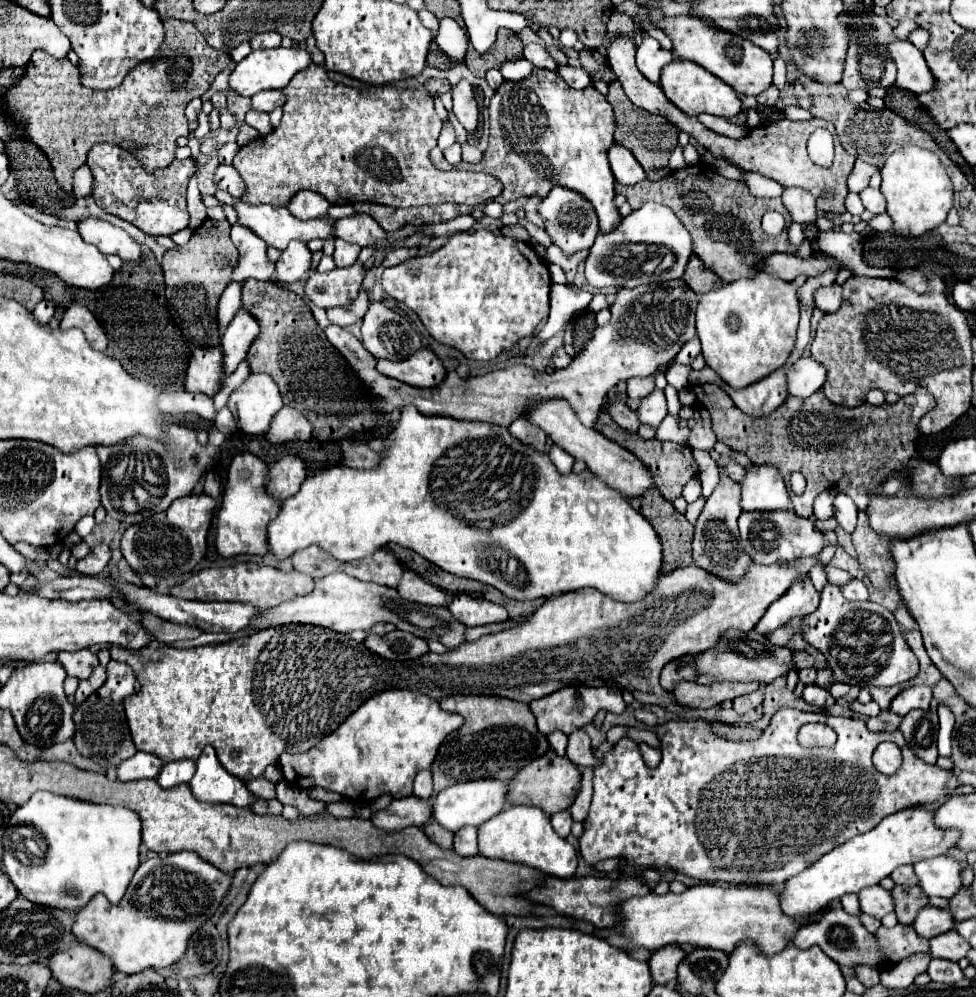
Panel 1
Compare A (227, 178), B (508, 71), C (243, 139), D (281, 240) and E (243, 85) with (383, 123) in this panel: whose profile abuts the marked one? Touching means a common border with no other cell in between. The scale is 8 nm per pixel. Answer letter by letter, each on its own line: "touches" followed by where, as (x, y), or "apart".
A: touches (241, 178)
B: apart
C: touches (249, 141)
D: touches (261, 203)
E: touches (296, 74)

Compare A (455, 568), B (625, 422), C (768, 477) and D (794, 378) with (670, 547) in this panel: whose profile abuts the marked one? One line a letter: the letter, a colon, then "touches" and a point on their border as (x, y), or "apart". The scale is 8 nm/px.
A: touches (652, 527)
B: apart
C: apart
D: apart

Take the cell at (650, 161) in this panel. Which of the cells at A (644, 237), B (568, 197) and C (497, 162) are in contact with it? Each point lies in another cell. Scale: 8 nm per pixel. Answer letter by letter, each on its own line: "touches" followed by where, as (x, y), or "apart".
A: apart
B: apart
C: touches (614, 117)

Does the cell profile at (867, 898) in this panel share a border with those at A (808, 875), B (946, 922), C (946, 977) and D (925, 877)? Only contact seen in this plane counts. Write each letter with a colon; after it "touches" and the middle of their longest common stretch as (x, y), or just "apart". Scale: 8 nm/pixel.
A: touches (867, 887)
B: apart
C: apart
D: apart

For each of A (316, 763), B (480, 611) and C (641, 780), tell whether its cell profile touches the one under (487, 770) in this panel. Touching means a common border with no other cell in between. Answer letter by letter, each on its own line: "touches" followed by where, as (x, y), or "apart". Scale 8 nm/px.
A: touches (449, 733)
B: apart
C: apart

